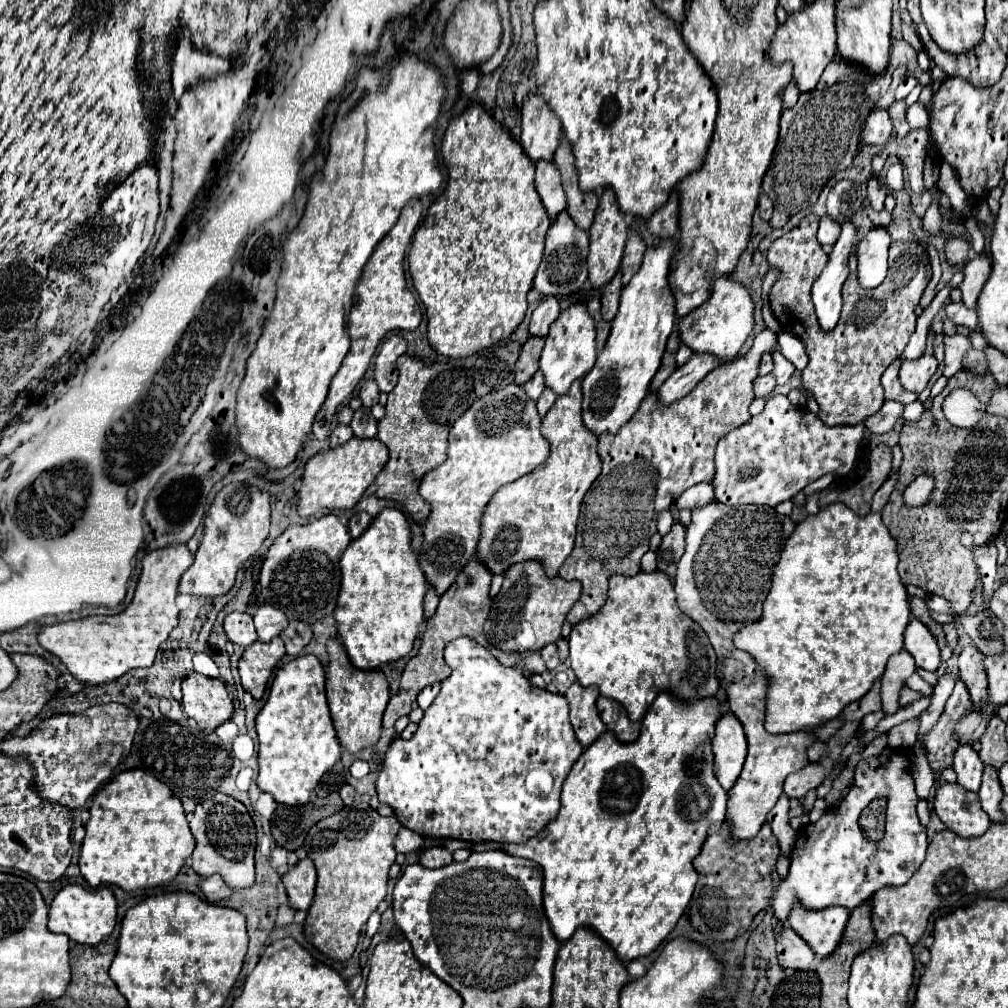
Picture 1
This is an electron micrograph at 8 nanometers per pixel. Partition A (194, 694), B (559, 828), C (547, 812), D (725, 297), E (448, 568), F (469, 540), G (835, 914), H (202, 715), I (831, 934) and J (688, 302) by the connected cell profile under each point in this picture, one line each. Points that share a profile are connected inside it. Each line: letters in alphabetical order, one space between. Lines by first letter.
A H
B
C
D
E F
G I
J

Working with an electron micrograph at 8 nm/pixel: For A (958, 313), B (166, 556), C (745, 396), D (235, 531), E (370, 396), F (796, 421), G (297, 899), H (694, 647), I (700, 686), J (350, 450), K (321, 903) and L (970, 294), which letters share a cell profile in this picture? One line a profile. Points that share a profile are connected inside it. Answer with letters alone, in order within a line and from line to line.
A
B
C
D
E
F
G
H I
J
K
L

